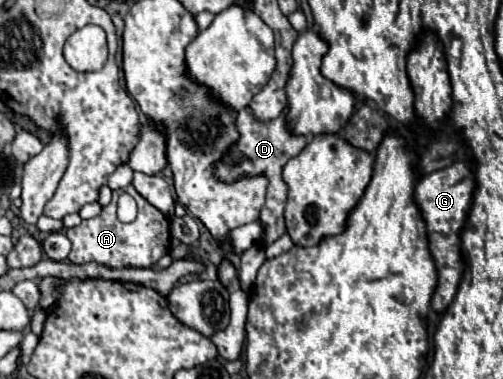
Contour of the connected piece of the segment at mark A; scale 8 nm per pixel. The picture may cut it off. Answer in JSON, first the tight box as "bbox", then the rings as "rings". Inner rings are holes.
{"bbox":[67,186,171,268],"rings":[[[127,186],[123,190],[113,192],[113,200],[107,206],[103,206],[99,216],[91,218],[91,220],[83,220],[75,228],[69,228],[67,238],[71,240],[71,252],[67,258],[73,264],[97,262],[107,268],[151,268],[157,264],[157,260],[161,256],[165,256],[169,252],[171,234],[169,234],[169,218],[163,216],[155,206],[151,206],[133,186]],[[121,192],[127,192],[137,200],[139,214],[129,224],[119,222],[119,218],[115,214],[117,198]]]}

